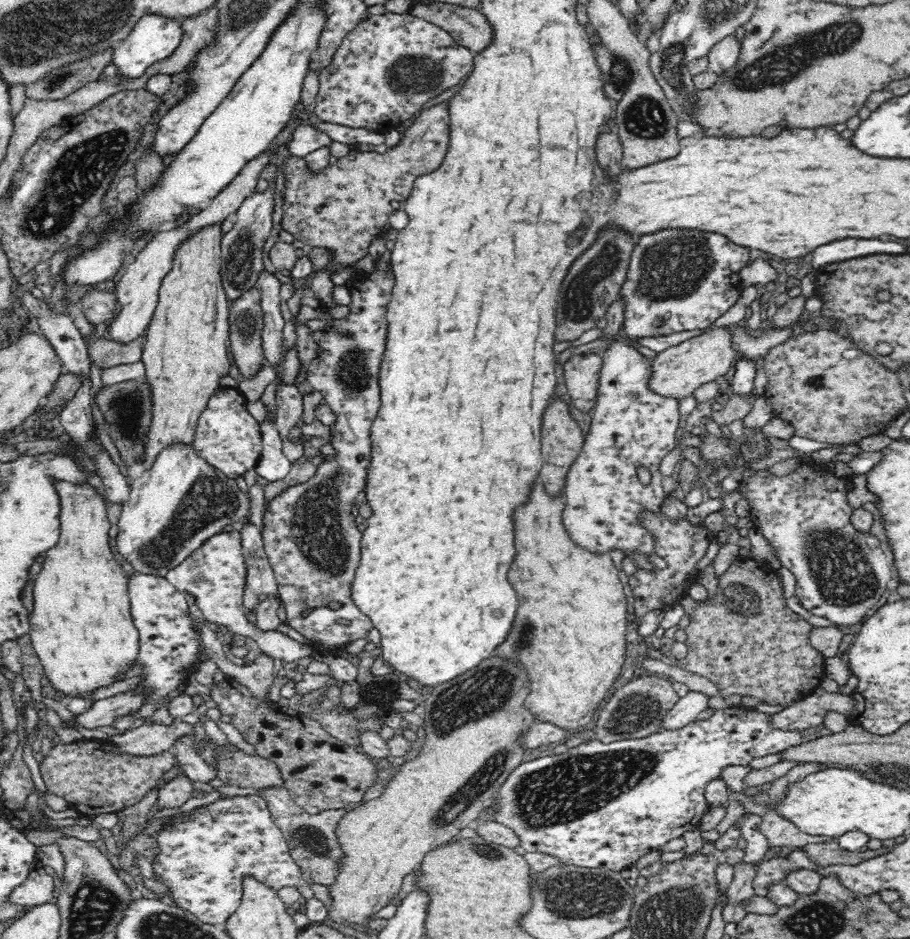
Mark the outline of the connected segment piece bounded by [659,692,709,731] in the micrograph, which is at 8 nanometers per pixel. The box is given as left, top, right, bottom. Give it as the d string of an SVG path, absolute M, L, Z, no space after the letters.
M689 692L660 720L661 731L684 728L696 720L696 716L708 707L708 697L700 692Z

